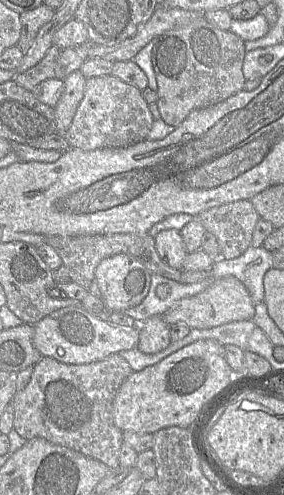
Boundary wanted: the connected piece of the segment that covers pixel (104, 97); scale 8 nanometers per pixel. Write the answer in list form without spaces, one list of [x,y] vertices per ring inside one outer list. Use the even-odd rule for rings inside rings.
[[[111,74],[103,75],[86,80],[84,96],[64,137],[70,148],[81,150],[125,148],[146,140],[153,121],[141,90]]]

